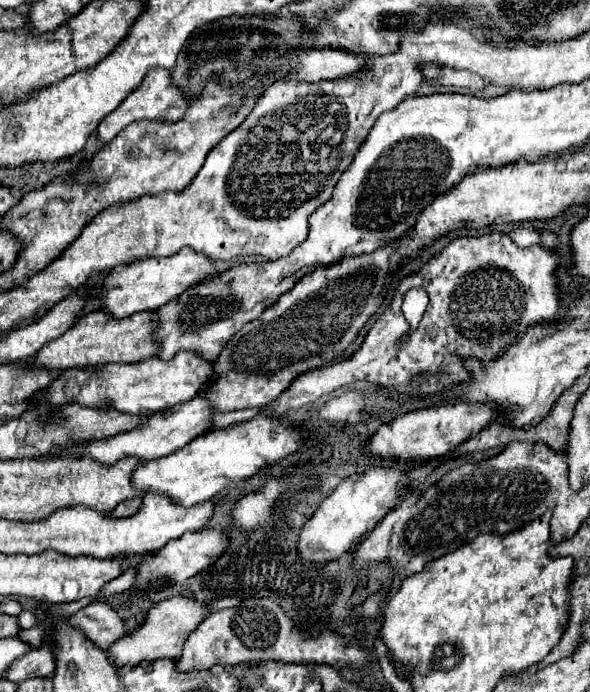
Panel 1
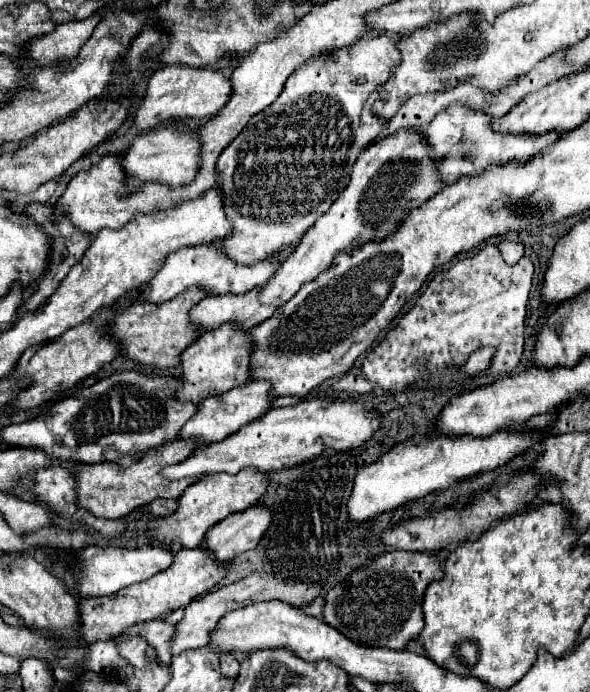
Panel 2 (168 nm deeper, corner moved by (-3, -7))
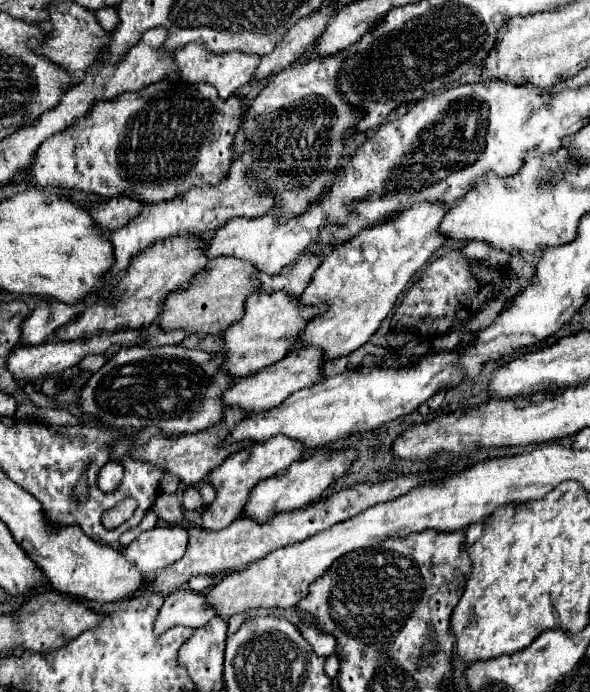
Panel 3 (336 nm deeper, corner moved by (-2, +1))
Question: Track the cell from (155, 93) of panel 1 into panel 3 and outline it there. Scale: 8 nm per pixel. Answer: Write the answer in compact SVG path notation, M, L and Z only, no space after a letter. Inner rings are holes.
M194 42L194 44L186 44L184 48L180 48L178 52L174 52L174 60L178 64L180 76L190 82L190 84L212 84L214 88L218 88L220 98L230 98L240 86L248 84L254 78L254 72L258 68L260 56L258 54L246 54L246 52L226 52L226 54L216 54L206 50L204 42Z

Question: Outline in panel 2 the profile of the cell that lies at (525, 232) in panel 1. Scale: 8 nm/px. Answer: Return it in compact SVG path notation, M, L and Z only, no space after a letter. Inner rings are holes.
M509 240L499 242L499 250L503 252L503 258L507 260L507 264L515 264L525 254L521 242L509 242Z

